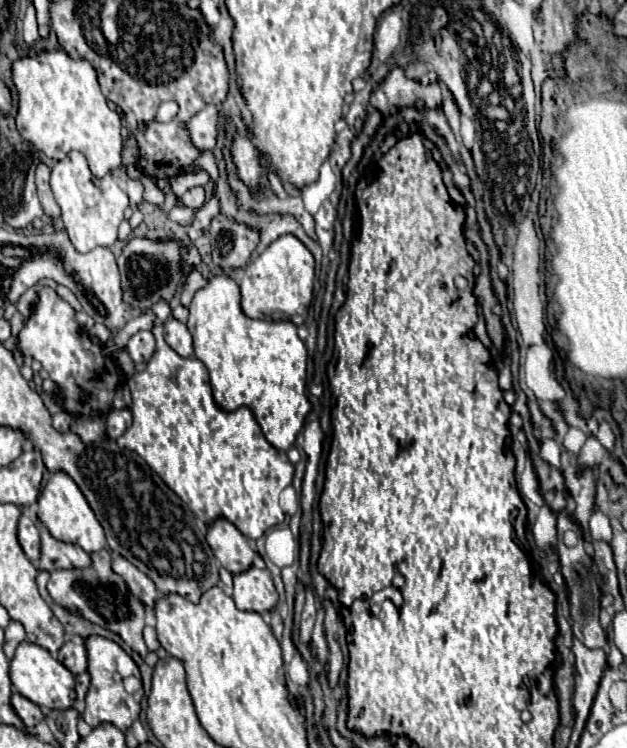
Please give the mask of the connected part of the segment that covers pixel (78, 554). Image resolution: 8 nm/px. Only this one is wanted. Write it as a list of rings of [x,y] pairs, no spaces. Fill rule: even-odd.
[[[36,520],[40,536],[42,536],[42,556],[40,556],[40,570],[62,570],[62,568],[82,568],[90,564],[90,556],[76,544],[62,542],[50,536],[50,532]]]

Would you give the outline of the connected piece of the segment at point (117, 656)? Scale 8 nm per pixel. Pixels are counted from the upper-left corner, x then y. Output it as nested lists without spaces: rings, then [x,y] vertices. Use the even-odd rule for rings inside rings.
[[[88,636],[84,640],[86,644],[86,654],[88,654],[88,674],[90,674],[90,688],[86,694],[86,710],[84,710],[84,720],[96,728],[102,722],[110,722],[118,726],[122,732],[130,728],[134,720],[138,720],[140,714],[140,700],[144,696],[142,690],[128,694],[122,686],[122,682],[116,680],[116,674],[126,678],[126,676],[138,676],[138,666],[136,662],[114,642],[104,636]]]

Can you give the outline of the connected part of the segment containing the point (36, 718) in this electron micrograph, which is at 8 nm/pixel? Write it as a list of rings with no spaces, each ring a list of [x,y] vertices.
[[[18,692],[12,694],[10,704],[12,704],[14,712],[18,714],[18,718],[24,722],[24,726],[26,726],[28,730],[32,730],[32,728],[44,718],[42,712],[40,712],[40,706],[34,704],[34,702],[30,702],[28,698],[24,698],[24,696],[18,694]]]

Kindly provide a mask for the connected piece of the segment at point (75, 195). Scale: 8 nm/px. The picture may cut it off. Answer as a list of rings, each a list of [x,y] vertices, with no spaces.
[[[70,152],[66,154],[66,158],[54,164],[50,186],[58,206],[62,208],[64,228],[68,230],[68,236],[78,252],[88,252],[94,246],[114,244],[114,240],[118,238],[118,226],[124,220],[128,196],[110,174],[96,178],[88,168],[86,158],[80,152]]]

